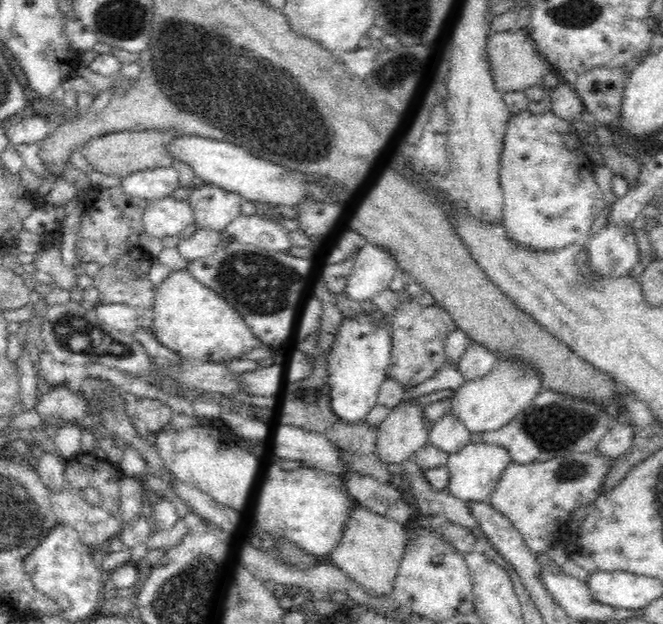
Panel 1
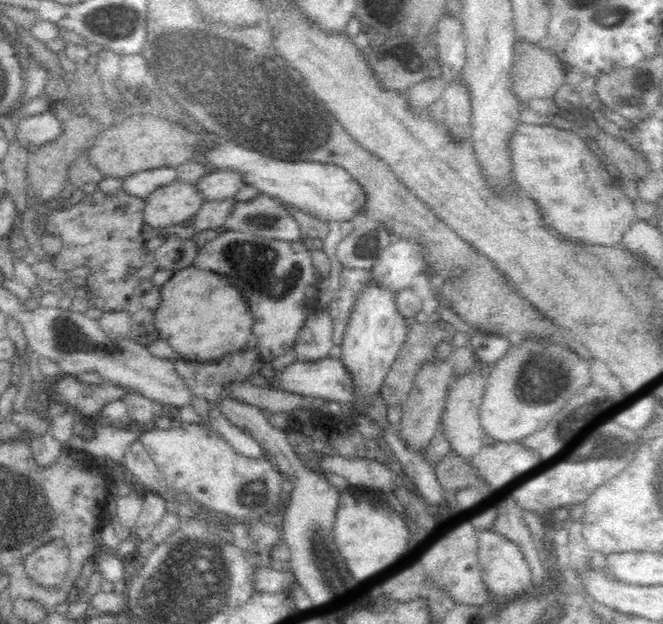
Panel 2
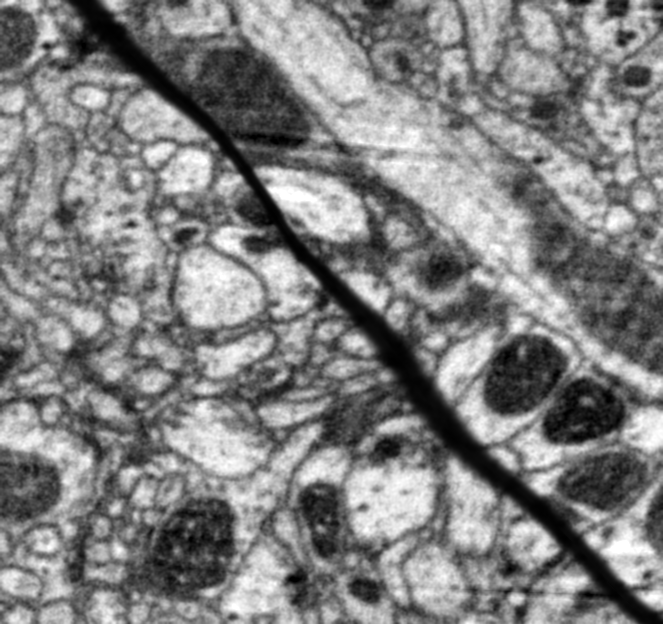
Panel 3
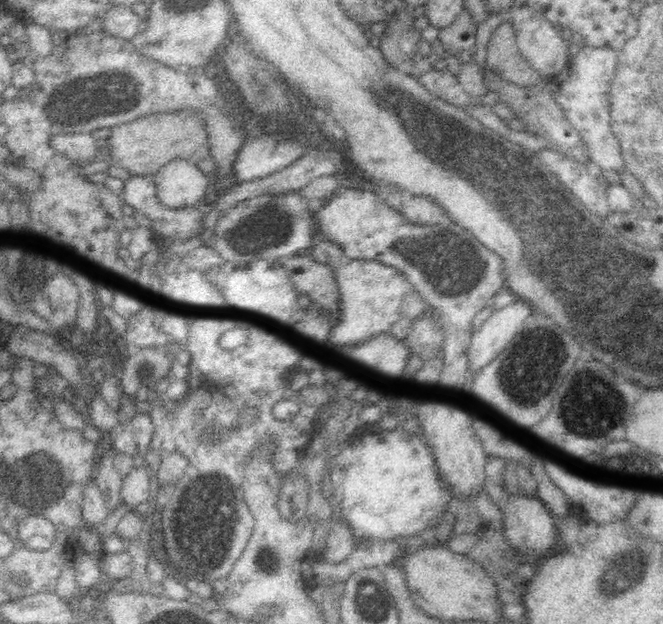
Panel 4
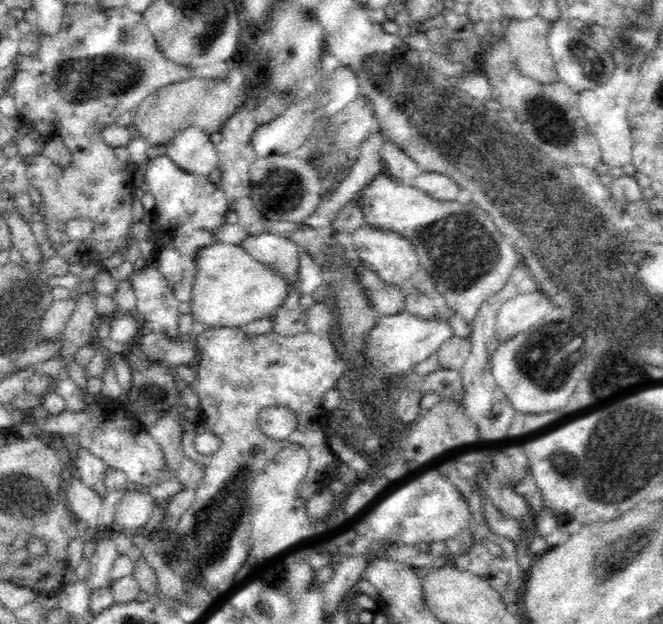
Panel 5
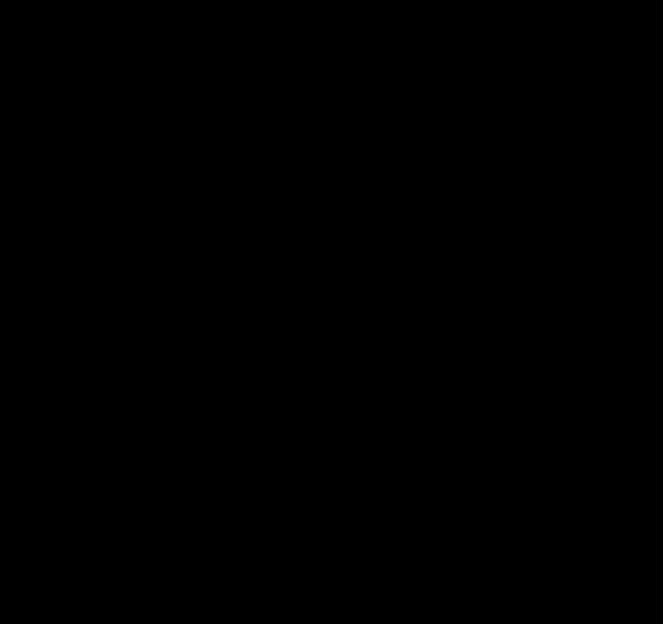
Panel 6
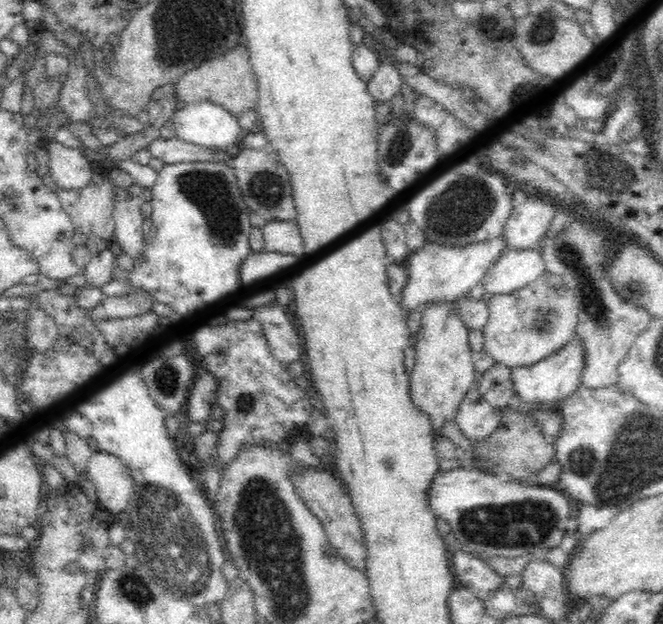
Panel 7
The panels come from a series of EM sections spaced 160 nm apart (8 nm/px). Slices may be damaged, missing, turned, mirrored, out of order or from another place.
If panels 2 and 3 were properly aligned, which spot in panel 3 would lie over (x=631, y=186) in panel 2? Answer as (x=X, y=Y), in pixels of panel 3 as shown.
(x=613, y=181)

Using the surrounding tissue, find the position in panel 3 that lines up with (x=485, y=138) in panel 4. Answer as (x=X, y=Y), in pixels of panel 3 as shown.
(x=487, y=138)

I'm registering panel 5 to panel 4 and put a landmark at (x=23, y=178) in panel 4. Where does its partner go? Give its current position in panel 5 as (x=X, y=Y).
(x=39, y=160)

